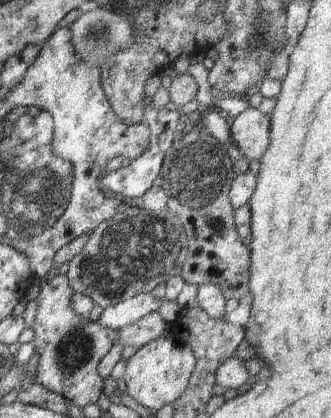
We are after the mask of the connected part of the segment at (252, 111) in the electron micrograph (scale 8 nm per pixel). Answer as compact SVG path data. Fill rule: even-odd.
M247 108L230 126L230 142L250 161L259 160L270 146L270 119L256 108Z

